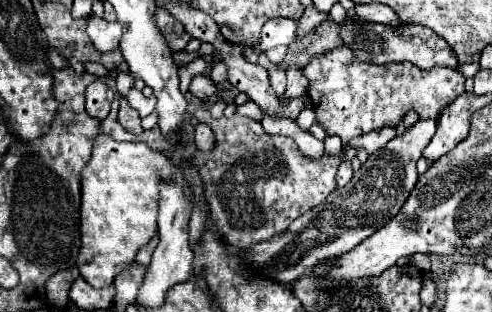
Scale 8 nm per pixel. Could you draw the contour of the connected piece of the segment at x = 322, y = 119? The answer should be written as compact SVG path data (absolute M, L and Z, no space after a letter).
M335 47L325 55L313 57L303 67L303 75L309 79L307 95L317 113L317 123L327 135L339 135L343 143L383 125L397 125L409 109L417 111L421 119L437 119L441 109L465 91L465 77L455 69L435 67L425 71L411 63L361 63L347 47Z

